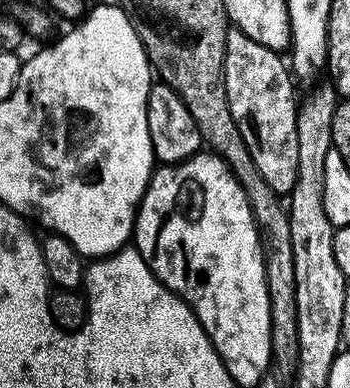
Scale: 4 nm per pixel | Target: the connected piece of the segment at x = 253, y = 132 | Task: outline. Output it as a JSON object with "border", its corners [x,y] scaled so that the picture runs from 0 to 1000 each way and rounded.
{"border":[[[657,70],[643,101],[643,229],[649,263],[660,273],[660,304],[671,304],[671,325],[683,325],[683,345],[694,345],[694,366],[706,366],[706,387],[717,387],[717,407],[729,407],[729,428],[740,428],[740,448],[751,448],[763,479],[797,500],[823,500],[843,479],[843,448],[854,448],[854,258],[837,250],[843,206],[829,168],[817,157],[811,165],[803,152],[794,137],[729,108],[729,98],[706,98],[706,88],[680,72]]]}

